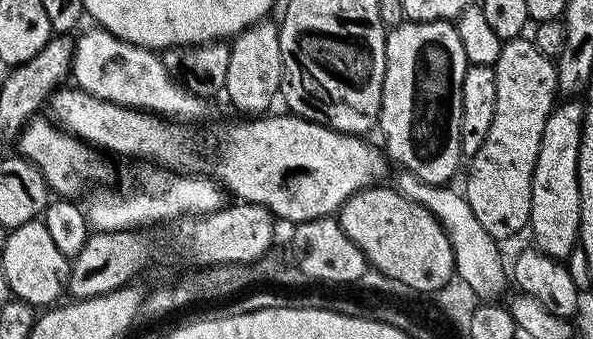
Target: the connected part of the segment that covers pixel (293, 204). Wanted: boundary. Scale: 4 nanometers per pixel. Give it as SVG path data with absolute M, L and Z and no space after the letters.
M282 111L279 117L270 117L271 115L258 115L253 119L242 119L240 123L226 125L218 134L215 135L214 141L214 173L213 176L220 182L223 190L227 194L235 193L239 202L248 205L259 205L264 207L279 222L290 221L291 226L299 225L305 221L312 219L320 219L321 217L329 217L337 214L342 208L343 203L352 195L356 195L362 189L368 189L379 184L378 181L386 173L386 165L388 166L388 157L381 148L378 149L374 145L369 145L366 139L353 133L337 133L335 129L331 129L329 125L322 121L305 121L302 117L295 117L289 112Z

